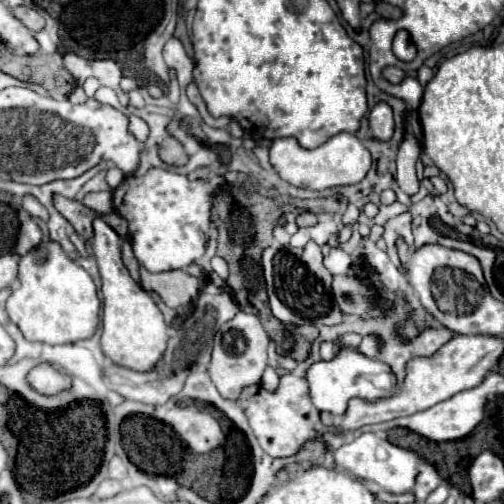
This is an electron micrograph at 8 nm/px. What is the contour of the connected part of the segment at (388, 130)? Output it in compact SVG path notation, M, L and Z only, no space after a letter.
M385 101L377 103L371 109L369 127L371 127L371 133L373 133L375 139L383 139L383 141L391 139L393 129L395 129L395 121L393 121L393 111L391 111L391 107Z

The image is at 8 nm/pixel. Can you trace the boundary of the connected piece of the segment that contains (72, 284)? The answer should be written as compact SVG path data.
M43 241L21 257L19 287L7 299L7 313L27 341L61 345L89 339L99 325L99 311L101 303L91 275L71 261L59 243Z

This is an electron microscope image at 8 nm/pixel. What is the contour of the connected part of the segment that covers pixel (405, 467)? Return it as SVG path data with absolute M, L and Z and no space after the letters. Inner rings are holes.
M363 433L335 451L335 465L339 469L345 469L359 479L373 481L383 491L389 493L405 493L413 489L415 475L417 475L417 461L419 461L417 453L395 447L387 439L379 439L375 433Z

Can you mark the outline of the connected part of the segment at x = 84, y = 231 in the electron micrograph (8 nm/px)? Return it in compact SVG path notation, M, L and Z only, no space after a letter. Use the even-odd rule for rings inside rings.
M59 193L53 195L53 205L55 209L73 225L73 229L83 237L89 239L93 237L93 229L91 229L91 221L97 217L97 213L93 213L91 209L87 209L83 203L75 201L75 199L67 199Z

